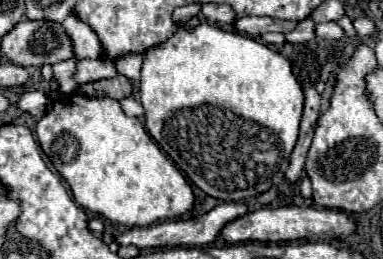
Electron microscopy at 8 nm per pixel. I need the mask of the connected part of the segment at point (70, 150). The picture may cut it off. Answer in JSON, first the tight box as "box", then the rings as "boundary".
{"box":[37,94,193,226],"boundary":[[[69,94],[37,122],[37,140],[73,190],[75,202],[125,226],[175,220],[193,208],[193,190],[179,168],[161,152],[139,118],[127,116],[113,98]]]}

